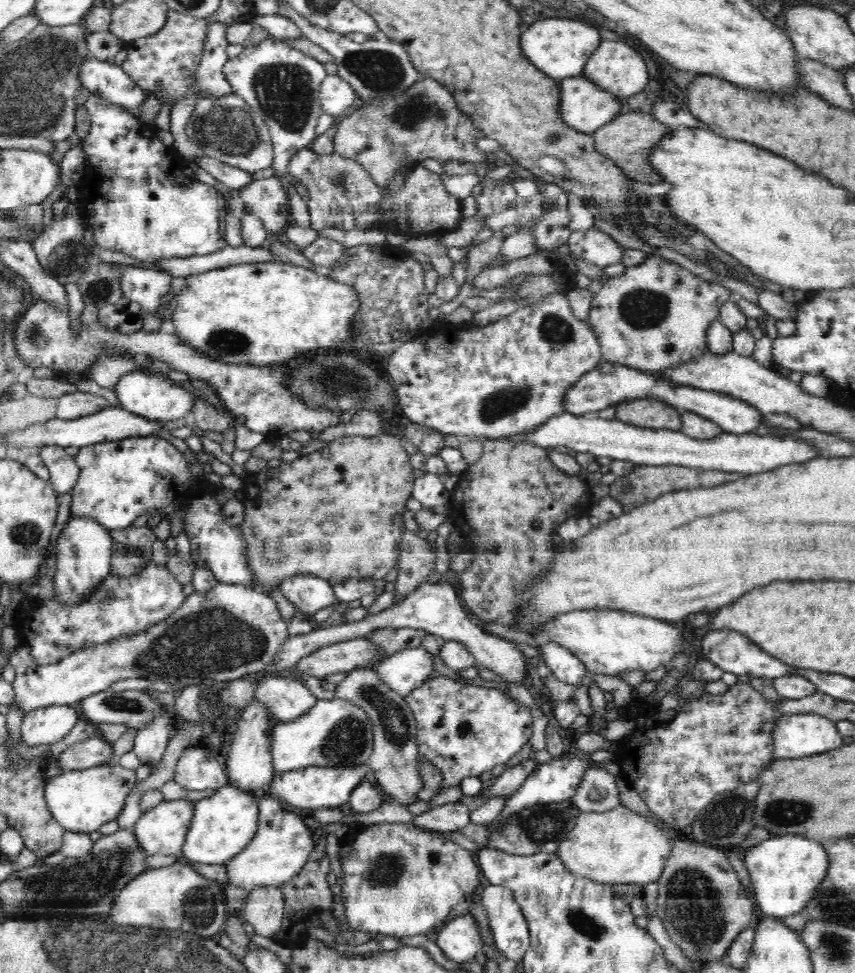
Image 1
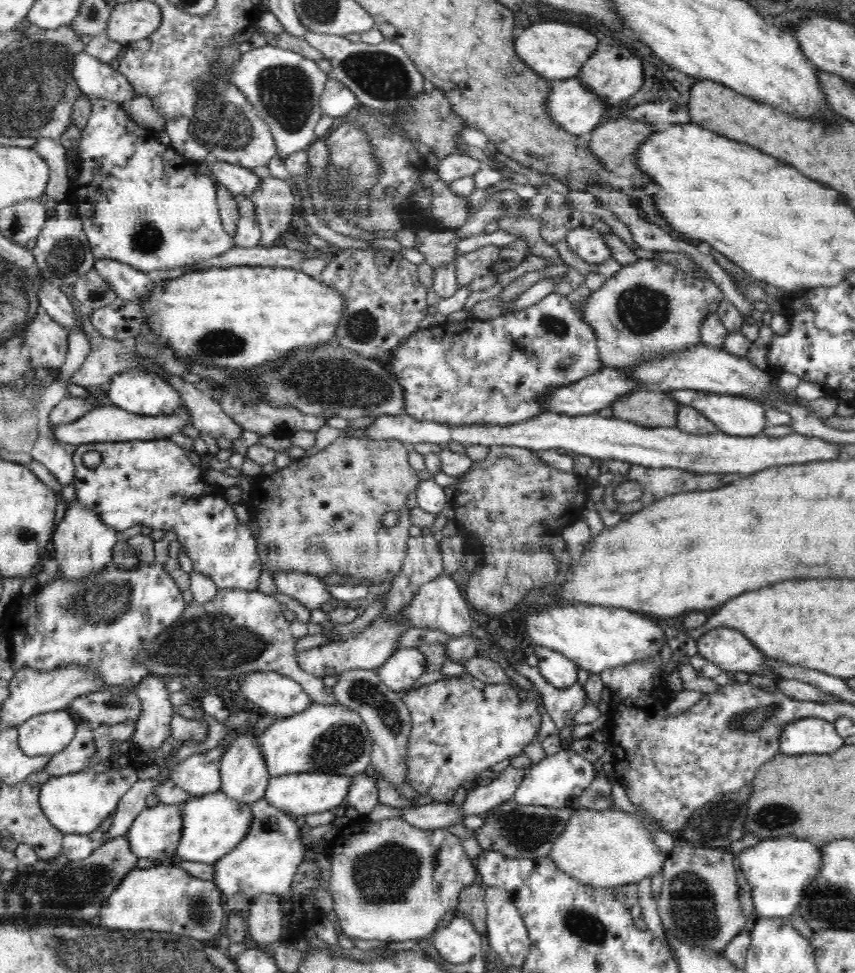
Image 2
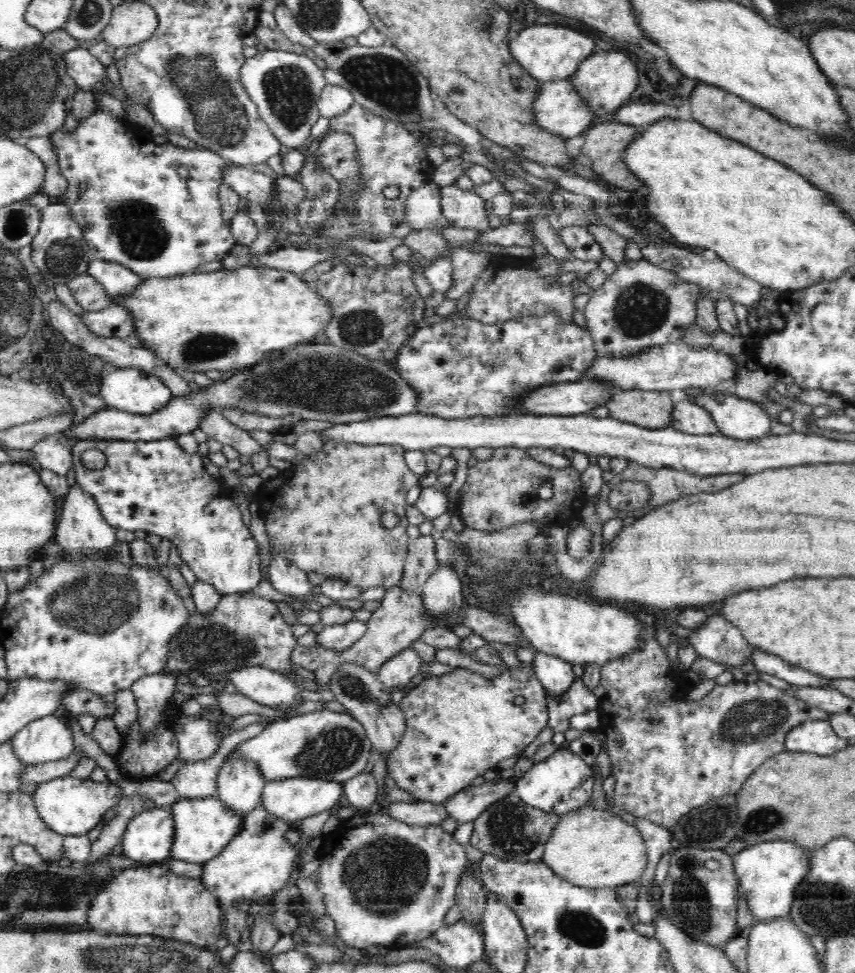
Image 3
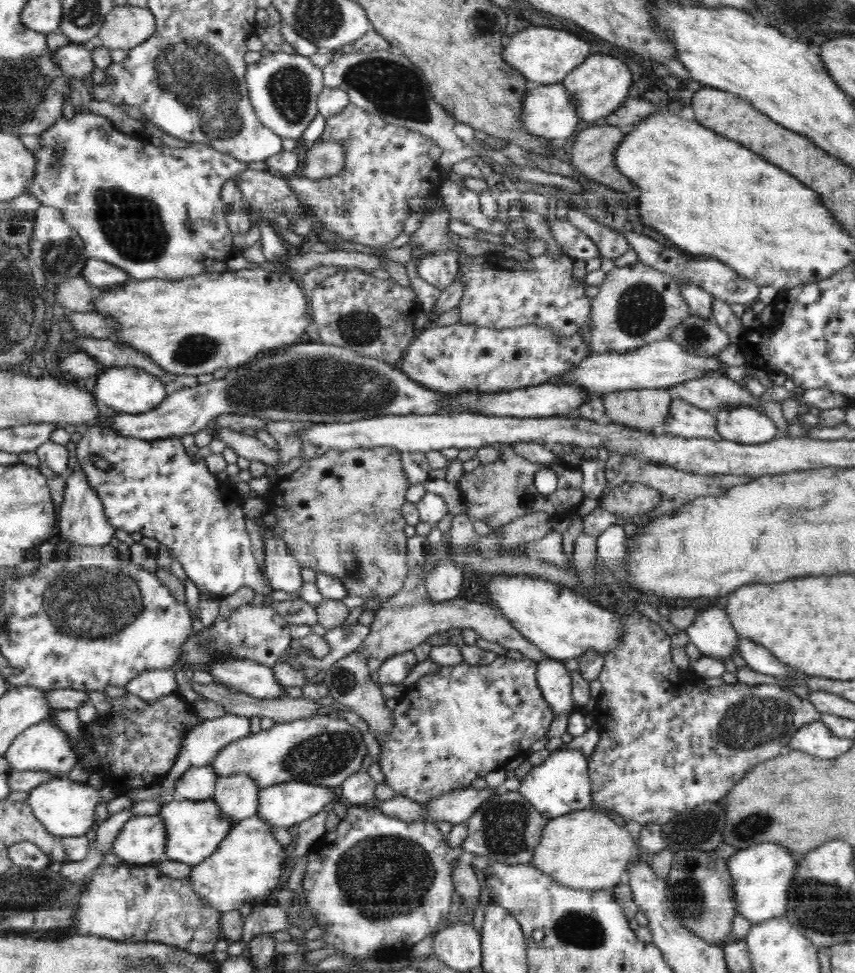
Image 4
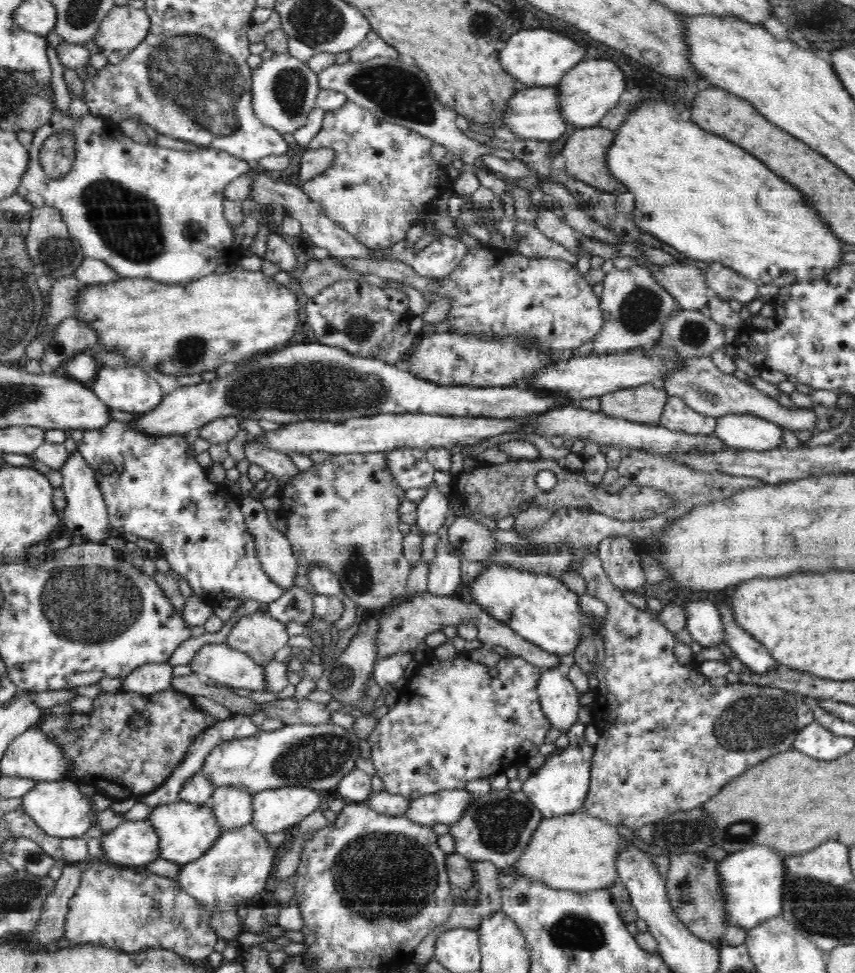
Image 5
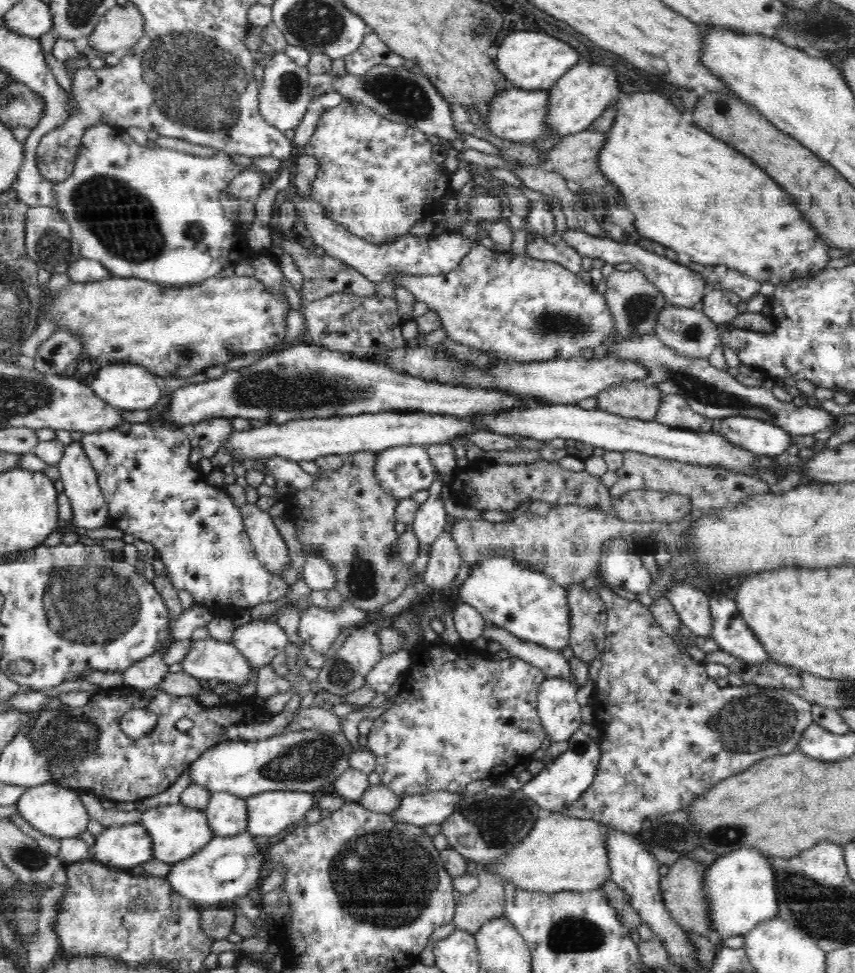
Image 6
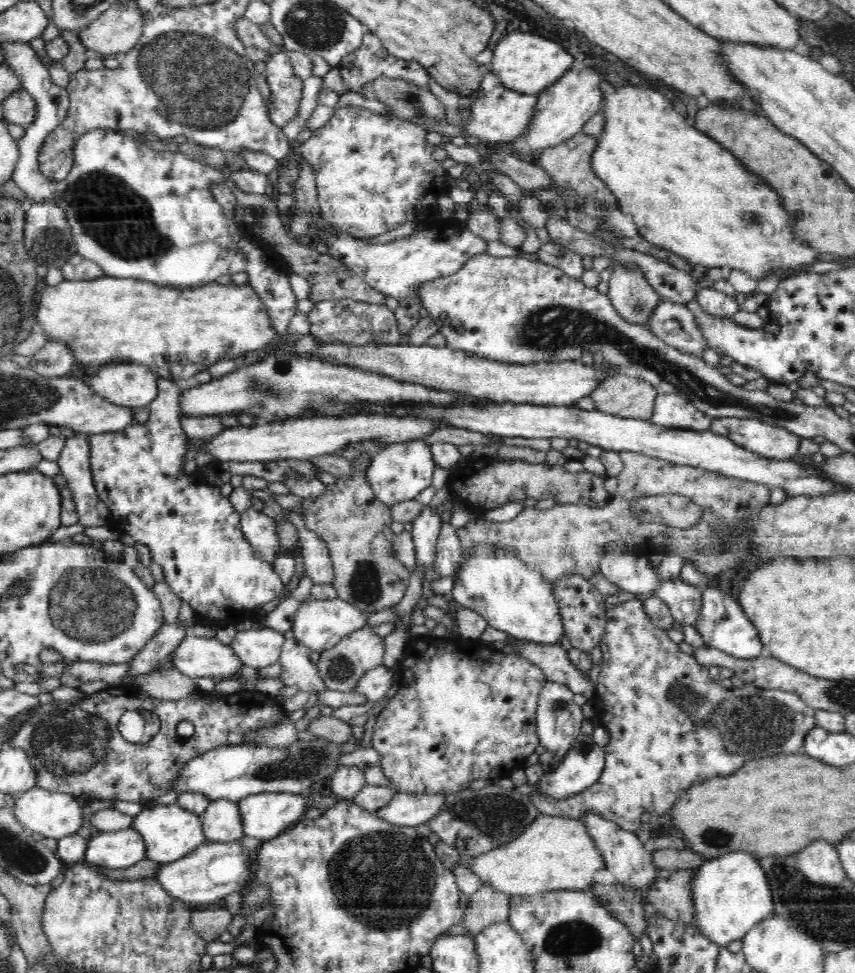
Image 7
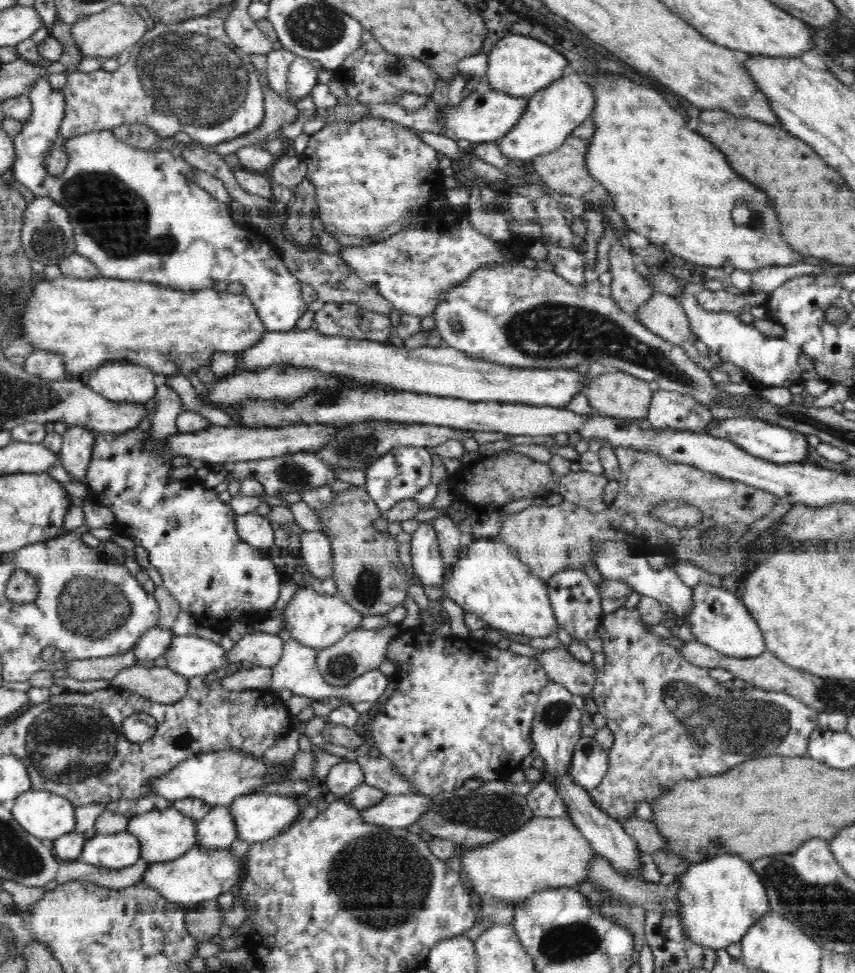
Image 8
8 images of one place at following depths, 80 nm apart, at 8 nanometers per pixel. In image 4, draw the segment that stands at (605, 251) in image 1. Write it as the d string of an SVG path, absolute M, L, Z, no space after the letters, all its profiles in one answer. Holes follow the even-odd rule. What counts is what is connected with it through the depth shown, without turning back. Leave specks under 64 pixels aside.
M567 218L550 219L548 223L554 240L568 257L587 261L599 256L599 248L594 241Z

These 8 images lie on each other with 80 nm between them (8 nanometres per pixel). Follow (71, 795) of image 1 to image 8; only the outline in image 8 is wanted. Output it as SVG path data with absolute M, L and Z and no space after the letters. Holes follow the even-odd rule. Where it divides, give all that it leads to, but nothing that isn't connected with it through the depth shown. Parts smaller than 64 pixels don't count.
M30 789L15 798L12 814L28 834L41 840L61 837L75 830L76 806L62 795Z

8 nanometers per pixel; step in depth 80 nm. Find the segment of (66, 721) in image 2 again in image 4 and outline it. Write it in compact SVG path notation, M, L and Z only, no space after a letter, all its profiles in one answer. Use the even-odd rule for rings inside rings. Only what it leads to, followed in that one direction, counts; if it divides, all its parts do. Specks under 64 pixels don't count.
M52 716L26 728L11 742L11 746L5 754L6 761L10 763L10 768L14 772L24 772L24 770L40 772L41 770L49 772L51 776L56 778L68 777L72 768L79 762L79 755L70 745L68 734L56 725Z

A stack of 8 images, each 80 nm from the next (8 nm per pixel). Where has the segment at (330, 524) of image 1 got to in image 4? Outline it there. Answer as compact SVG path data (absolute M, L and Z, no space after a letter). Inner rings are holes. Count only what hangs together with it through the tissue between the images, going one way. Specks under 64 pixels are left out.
M391 446L352 448L352 450L336 450L335 448L332 450L330 448L326 451L326 454L322 454L318 458L303 461L297 470L276 482L263 498L266 509L274 512L277 519L275 527L270 527L270 529L286 543L286 548L290 550L290 556L298 561L302 569L312 568L316 573L330 574L344 583L351 596L361 596L364 600L376 598L381 602L402 590L408 574L407 538L403 529L406 526L406 521L402 516L402 507L406 504L405 494L410 485L412 484L409 483L409 477L402 468L401 452Z

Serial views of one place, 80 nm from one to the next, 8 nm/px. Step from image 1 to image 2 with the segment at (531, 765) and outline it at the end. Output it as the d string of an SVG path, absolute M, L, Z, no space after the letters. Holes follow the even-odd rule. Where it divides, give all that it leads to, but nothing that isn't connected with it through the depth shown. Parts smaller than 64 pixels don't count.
M504 764L496 773L494 780L485 786L477 785L466 793L464 802L459 806L464 816L478 816L495 809L499 804L513 798L518 785L524 778L524 769L516 769Z

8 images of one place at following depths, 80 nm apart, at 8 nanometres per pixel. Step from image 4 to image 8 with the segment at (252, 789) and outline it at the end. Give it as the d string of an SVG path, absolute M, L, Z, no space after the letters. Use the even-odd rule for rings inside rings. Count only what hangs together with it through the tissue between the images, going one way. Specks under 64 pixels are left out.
M211 806L210 812L197 821L197 844L204 850L222 850L236 840L236 827L227 806Z

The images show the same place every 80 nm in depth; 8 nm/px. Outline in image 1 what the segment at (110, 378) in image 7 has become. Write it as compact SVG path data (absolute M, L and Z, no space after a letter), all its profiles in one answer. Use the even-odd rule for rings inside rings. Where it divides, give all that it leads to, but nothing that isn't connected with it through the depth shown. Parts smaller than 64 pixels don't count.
M144 370L134 371L120 377L113 391L118 397L118 402L123 410L132 412L133 414L156 421L176 420L176 418L184 418L192 408L192 394L186 392L184 388L180 388L180 383L171 379L164 379L158 374L150 374Z

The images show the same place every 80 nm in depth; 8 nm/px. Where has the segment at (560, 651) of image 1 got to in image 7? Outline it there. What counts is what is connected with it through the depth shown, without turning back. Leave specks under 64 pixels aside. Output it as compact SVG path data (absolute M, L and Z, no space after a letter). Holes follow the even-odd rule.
M547 681L540 692L535 716L537 735L546 751L554 754L553 763L558 764L573 748L574 740L581 734L584 716L580 705L574 703L574 692L561 683Z

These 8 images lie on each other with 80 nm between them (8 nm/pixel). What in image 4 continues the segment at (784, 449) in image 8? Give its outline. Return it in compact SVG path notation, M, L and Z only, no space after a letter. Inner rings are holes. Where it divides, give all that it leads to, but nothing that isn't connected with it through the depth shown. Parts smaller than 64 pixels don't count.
M722 406L717 414L719 438L746 444L768 442L779 435L776 424L753 406Z

